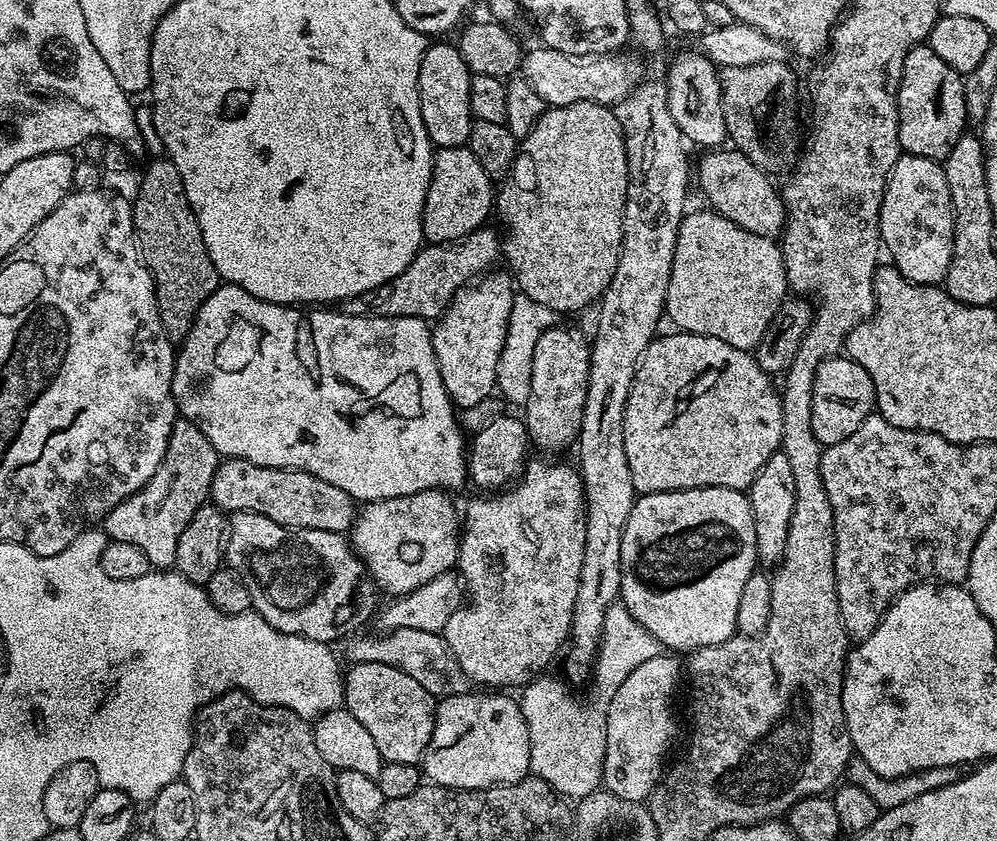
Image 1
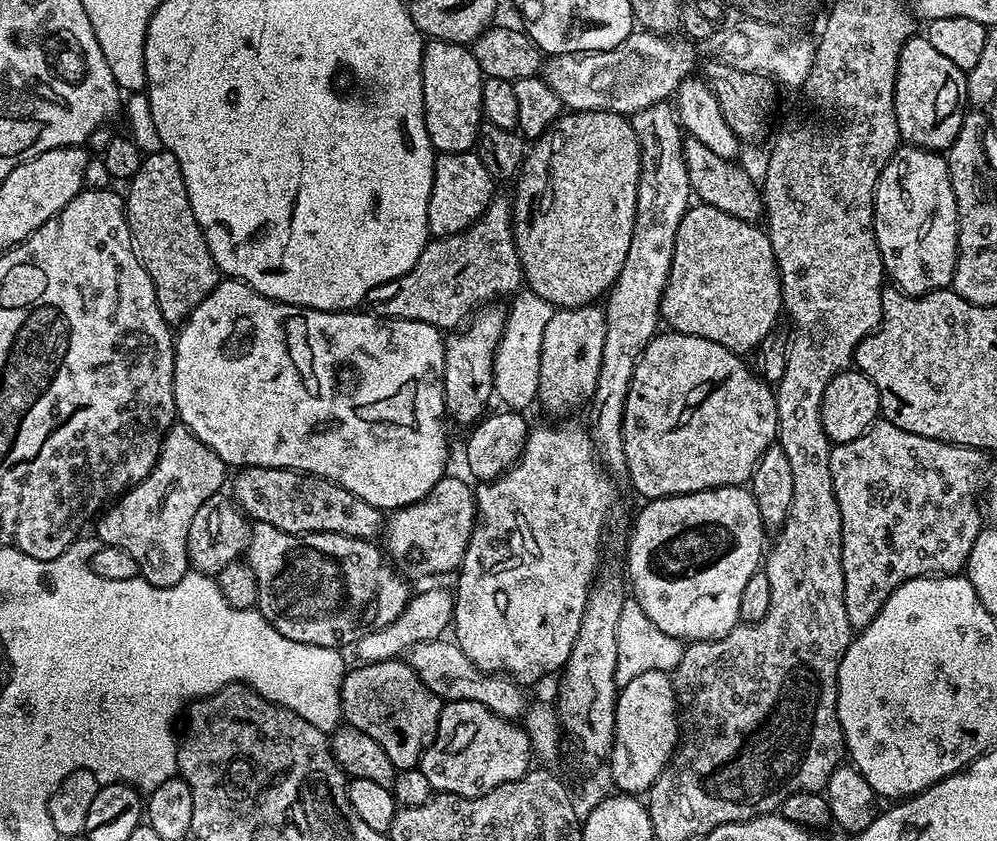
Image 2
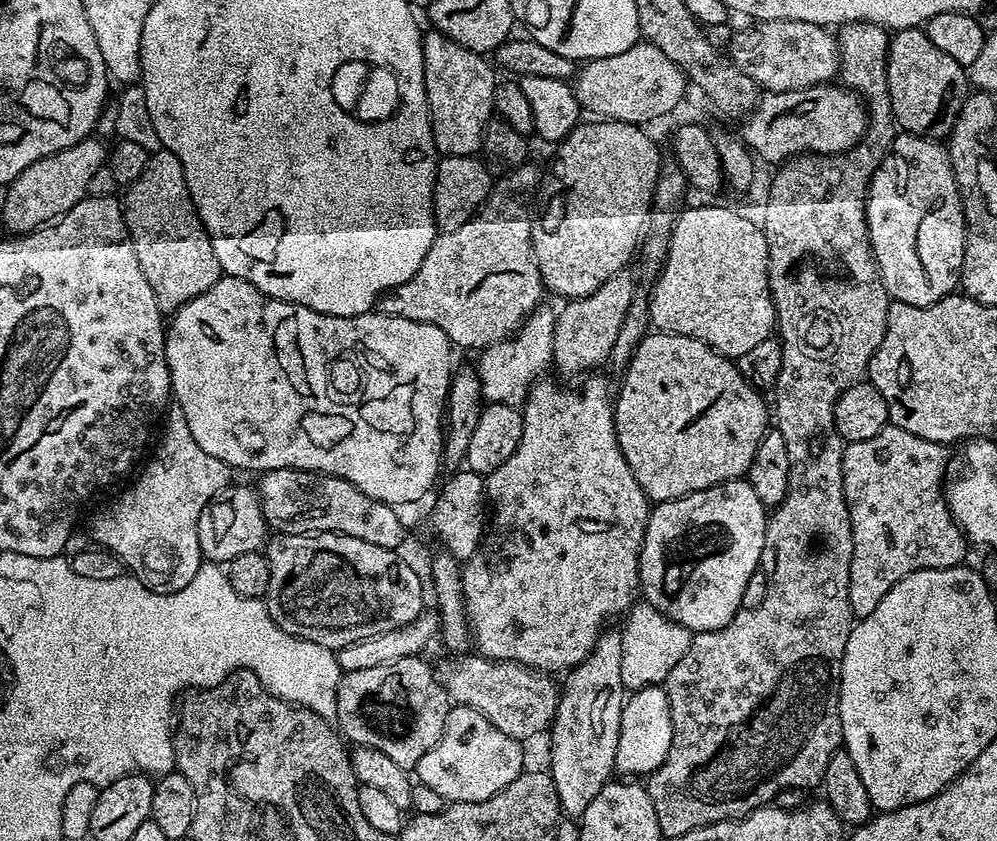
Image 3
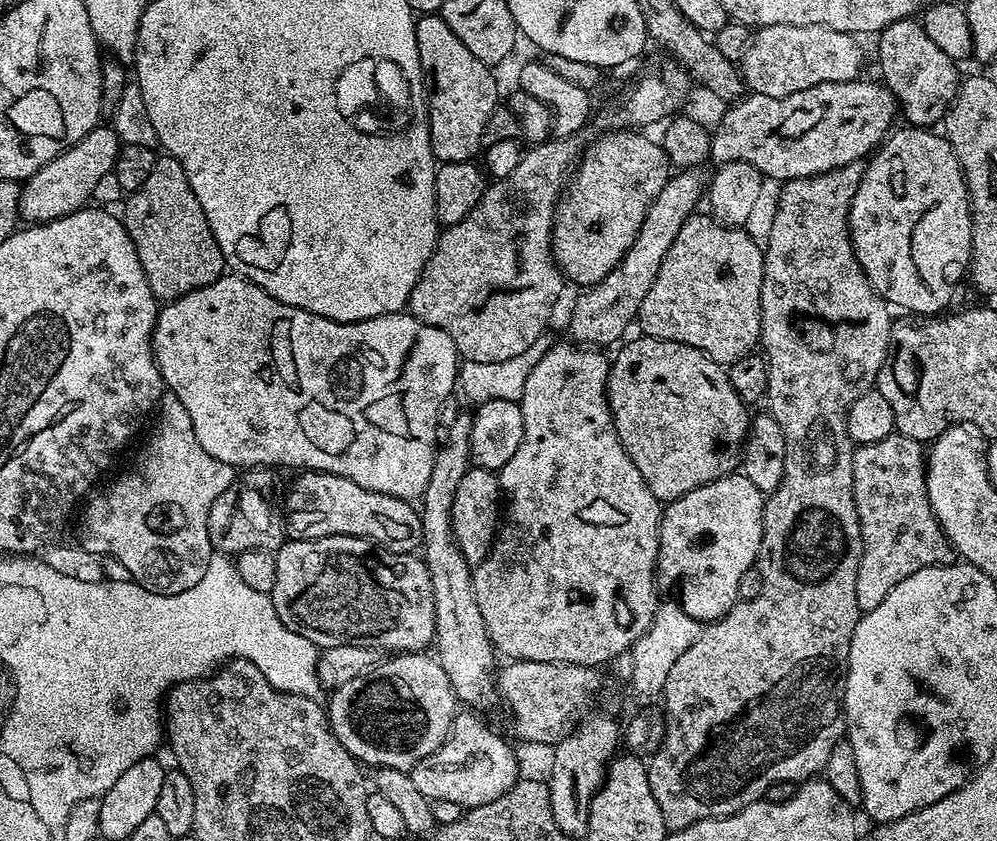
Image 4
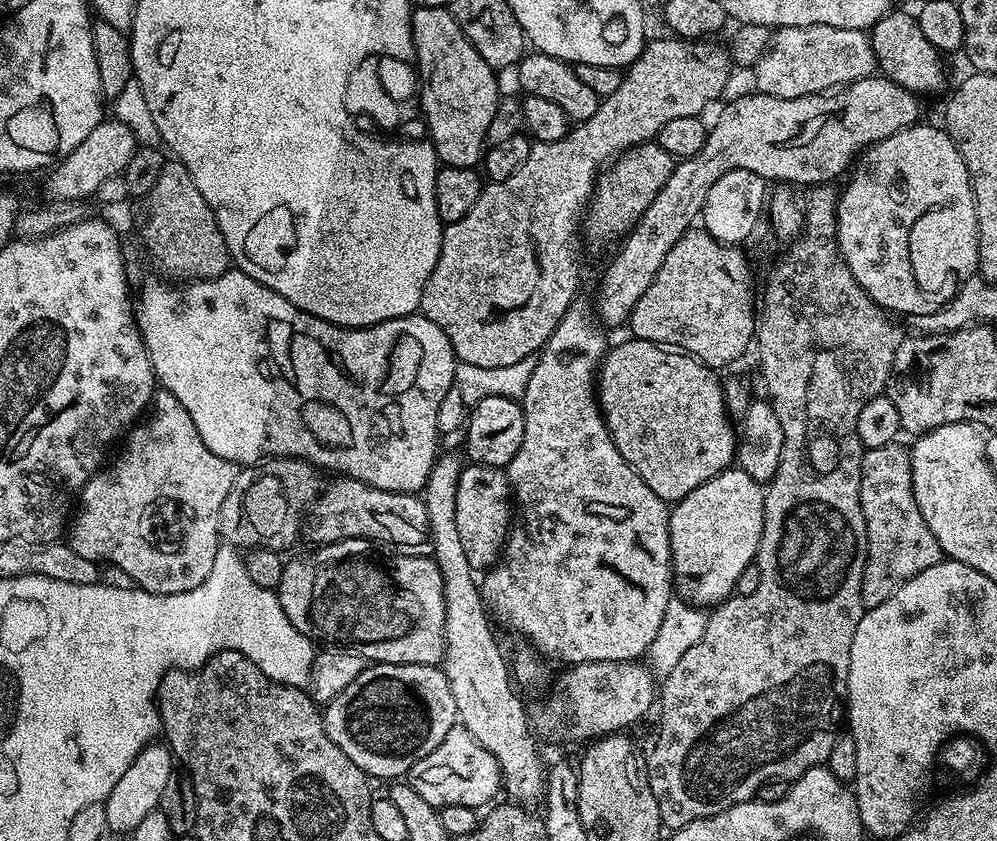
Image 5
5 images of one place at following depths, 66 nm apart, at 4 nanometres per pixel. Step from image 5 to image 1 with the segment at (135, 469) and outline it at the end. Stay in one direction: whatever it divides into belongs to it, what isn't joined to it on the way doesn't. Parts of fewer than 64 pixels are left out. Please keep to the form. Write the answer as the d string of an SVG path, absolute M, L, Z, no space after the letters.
M177 418L172 427L170 442L166 446L166 458L162 466L154 470L154 478L142 486L133 496L128 496L102 521L102 531L109 540L130 542L146 554L149 565L168 570L176 563L178 538L182 530L194 518L196 511L205 507L212 491L212 479L221 457L210 446L210 438L194 422Z

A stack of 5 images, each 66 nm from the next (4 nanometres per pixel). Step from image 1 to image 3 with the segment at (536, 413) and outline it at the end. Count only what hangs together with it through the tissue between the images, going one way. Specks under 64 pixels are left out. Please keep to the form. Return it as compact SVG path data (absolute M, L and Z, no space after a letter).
M625 270L606 278L606 282L602 282L594 294L567 301L563 305L565 308L554 316L551 325L552 360L562 375L580 378L593 370L600 370L604 363L607 365L611 361L618 330L622 328L622 322L638 296L636 280L630 273Z

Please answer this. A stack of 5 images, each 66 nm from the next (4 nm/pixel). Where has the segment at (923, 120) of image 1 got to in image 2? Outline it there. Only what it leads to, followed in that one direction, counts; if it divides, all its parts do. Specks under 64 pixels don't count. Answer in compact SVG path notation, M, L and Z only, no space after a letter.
M913 34L898 54L894 110L905 145L943 153L958 138L969 107L966 74L929 42L927 35Z

